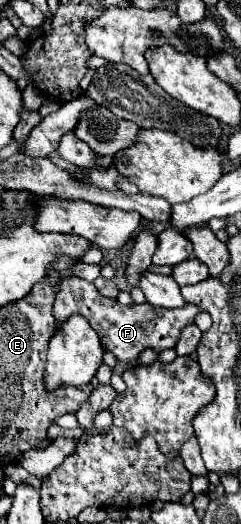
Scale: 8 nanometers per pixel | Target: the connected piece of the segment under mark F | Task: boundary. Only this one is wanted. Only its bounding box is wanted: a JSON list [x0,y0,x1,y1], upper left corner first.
[54,278,200,362]

